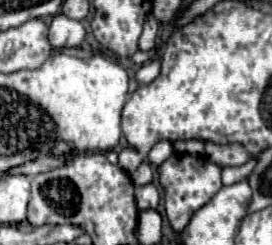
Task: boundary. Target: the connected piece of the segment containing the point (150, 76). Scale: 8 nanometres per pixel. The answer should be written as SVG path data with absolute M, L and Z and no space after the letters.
M154 59L150 63L144 63L138 71L136 71L136 81L140 85L146 85L146 83L152 83L156 77L158 77L158 71L160 71L160 59Z

